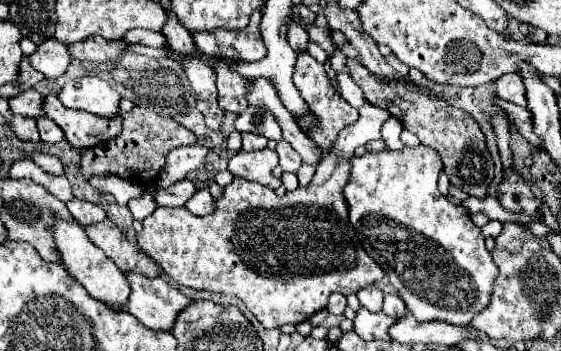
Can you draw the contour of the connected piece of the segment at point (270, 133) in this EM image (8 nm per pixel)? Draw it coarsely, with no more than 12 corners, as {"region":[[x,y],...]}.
{"region":[[251,105],[235,119],[239,133],[263,131],[281,141],[275,117]]}

